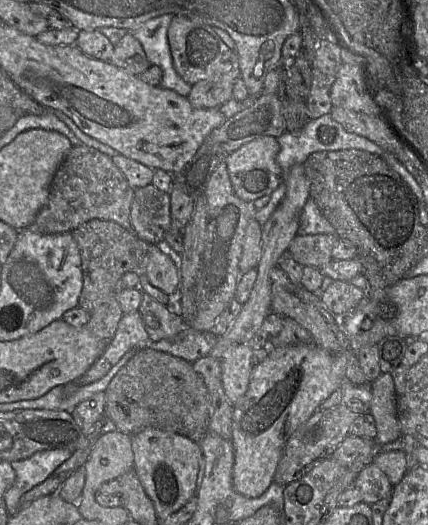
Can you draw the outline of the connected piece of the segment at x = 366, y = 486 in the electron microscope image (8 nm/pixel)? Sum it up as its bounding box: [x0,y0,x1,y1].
[354,463,394,505]

